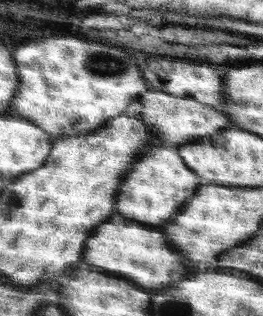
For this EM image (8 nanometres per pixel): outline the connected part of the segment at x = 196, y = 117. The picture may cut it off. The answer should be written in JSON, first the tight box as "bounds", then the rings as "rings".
{"bounds":[134,90,234,145],"rings":[[[150,90],[134,102],[141,102],[141,119],[157,130],[157,141],[162,143],[176,143],[184,145],[196,141],[196,139],[216,134],[217,131],[229,129],[234,126],[229,116],[212,107],[210,104],[199,102],[192,98],[182,98],[170,95],[166,92]]]}

